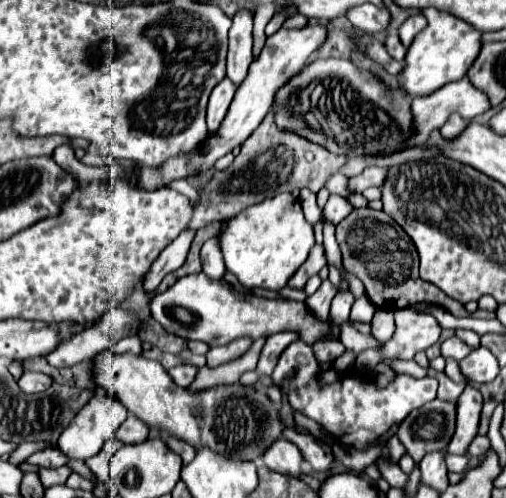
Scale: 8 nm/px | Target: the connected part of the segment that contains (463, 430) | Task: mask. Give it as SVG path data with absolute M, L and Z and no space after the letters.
M467 385L457 399L457 427L451 443L447 445L447 453L467 455L467 447L477 433L481 405L481 393L475 387Z

